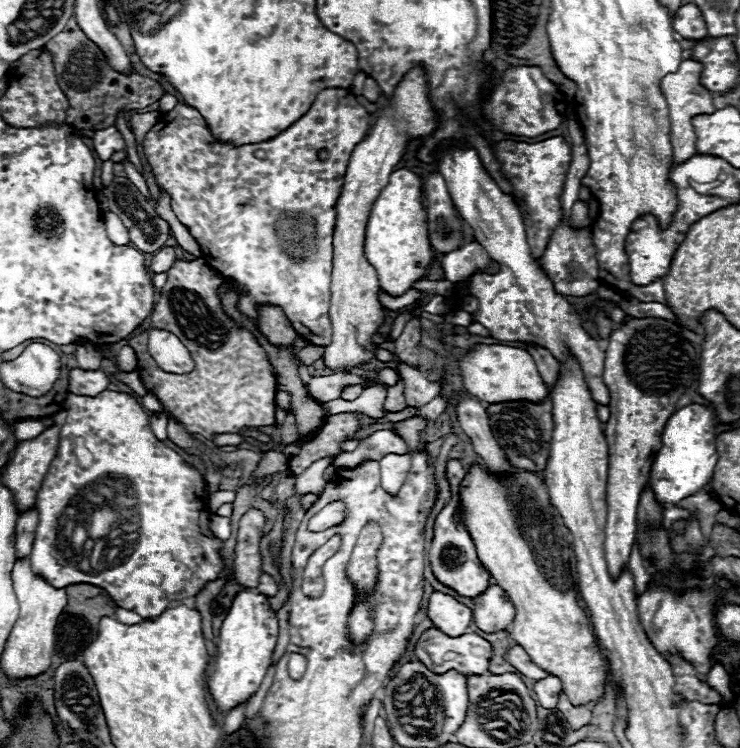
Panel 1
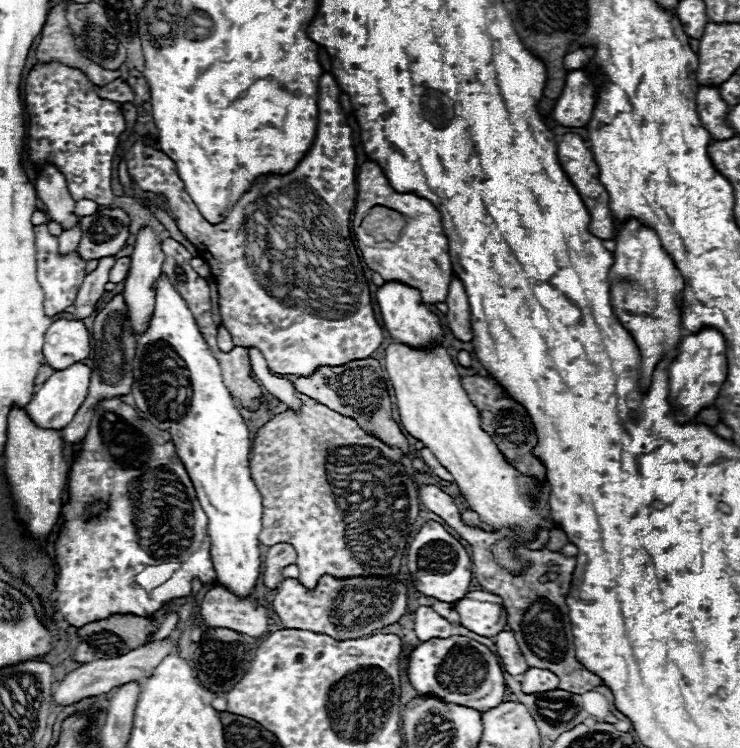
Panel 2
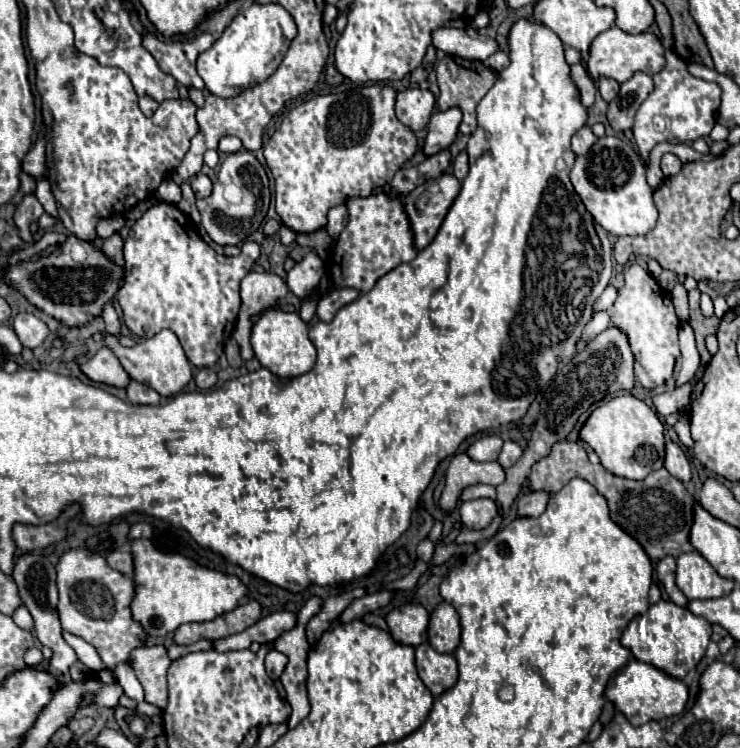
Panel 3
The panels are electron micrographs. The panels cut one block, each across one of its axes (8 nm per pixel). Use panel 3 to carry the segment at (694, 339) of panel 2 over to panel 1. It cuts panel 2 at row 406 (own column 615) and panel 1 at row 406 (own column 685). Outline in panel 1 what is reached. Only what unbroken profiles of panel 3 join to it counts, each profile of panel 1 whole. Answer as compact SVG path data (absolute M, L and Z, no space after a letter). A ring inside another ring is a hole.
M688 404L674 412L662 432L662 448L652 464L650 486L660 502L676 504L698 492L710 478L718 462L716 452L716 432L714 432L714 410L702 404Z

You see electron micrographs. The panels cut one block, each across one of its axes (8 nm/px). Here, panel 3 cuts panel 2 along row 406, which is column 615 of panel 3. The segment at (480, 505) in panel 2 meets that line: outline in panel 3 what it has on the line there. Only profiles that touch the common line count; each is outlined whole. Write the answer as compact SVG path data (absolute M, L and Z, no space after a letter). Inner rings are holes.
M622 394L596 408L580 430L580 438L598 454L600 464L614 476L644 480L652 470L664 466L664 426L656 412L632 394Z

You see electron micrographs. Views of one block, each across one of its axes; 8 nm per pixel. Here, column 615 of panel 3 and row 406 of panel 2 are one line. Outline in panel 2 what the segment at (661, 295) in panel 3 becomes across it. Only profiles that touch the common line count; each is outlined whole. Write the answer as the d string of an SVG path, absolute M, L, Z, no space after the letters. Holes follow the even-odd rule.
M314 402L312 406L302 406L300 414L296 416L294 412L282 412L276 414L270 422L266 422L262 428L256 430L254 438L252 438L252 450L250 450L250 476L262 496L262 532L258 536L260 544L264 546L274 546L280 542L292 544L298 558L296 558L296 566L300 570L300 582L306 584L308 588L314 588L318 578L322 574L332 574L338 578L346 578L346 576L386 576L398 574L400 568L400 560L408 548L408 540L412 534L412 526L418 518L418 488L414 484L414 480L410 478L410 474L406 474L406 466L402 464L402 456L398 454L398 450L382 444L378 438L368 436L354 420L350 420L348 416L342 416L330 408L326 408L324 404ZM336 448L346 450L346 454L338 454L334 452Z

